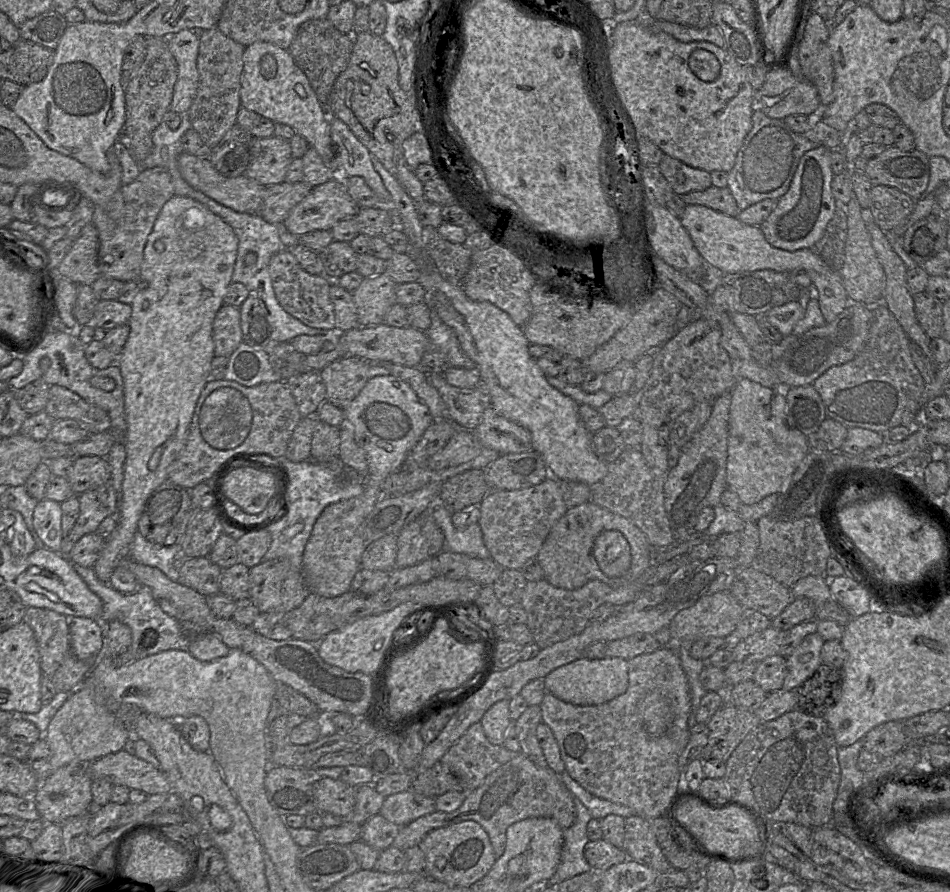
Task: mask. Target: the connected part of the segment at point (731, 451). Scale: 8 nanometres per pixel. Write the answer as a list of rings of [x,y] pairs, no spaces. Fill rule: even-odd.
[[[739,378],[728,391],[731,405],[728,418],[726,483],[727,488],[738,496],[742,504],[753,505],[768,495],[780,493],[810,451],[807,436],[787,424],[785,388],[790,387],[770,388],[746,378]]]

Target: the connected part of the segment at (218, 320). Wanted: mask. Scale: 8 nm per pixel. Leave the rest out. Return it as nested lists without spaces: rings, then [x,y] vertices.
[[[224,304],[213,322],[214,355],[230,357],[242,340],[240,310]]]

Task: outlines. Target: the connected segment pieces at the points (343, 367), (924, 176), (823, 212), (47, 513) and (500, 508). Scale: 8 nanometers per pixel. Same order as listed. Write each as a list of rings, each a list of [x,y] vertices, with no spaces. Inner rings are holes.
[[[341,357],[321,371],[326,386],[326,400],[343,408],[352,401],[368,381],[369,361],[360,358]]]
[[[893,145],[869,159],[865,173],[873,185],[895,187],[917,201],[929,183],[929,158],[917,149],[902,151]]]
[[[820,145],[807,151],[800,159],[788,191],[781,196],[769,216],[759,225],[765,239],[775,248],[797,251],[811,248],[823,237],[826,227],[833,218],[838,203],[833,196],[831,183],[834,173],[831,169],[831,150]]]
[[[43,498],[38,501],[33,513],[33,527],[46,547],[61,553],[63,538],[61,503]]]
[[[552,475],[544,481],[517,490],[490,489],[479,504],[478,525],[491,558],[502,569],[520,570],[524,563],[537,556],[556,521],[568,509],[562,494],[562,481]]]

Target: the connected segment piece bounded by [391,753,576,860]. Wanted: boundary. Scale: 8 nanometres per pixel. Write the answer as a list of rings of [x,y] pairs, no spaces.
[[[522,753],[514,754],[510,761],[489,774],[476,789],[466,793],[460,807],[453,812],[434,811],[400,827],[392,842],[401,851],[417,846],[430,832],[452,824],[473,821],[486,832],[495,860],[505,848],[507,828],[524,819],[545,818],[554,821],[561,829],[571,827],[575,821],[574,797],[550,768],[541,768]]]

